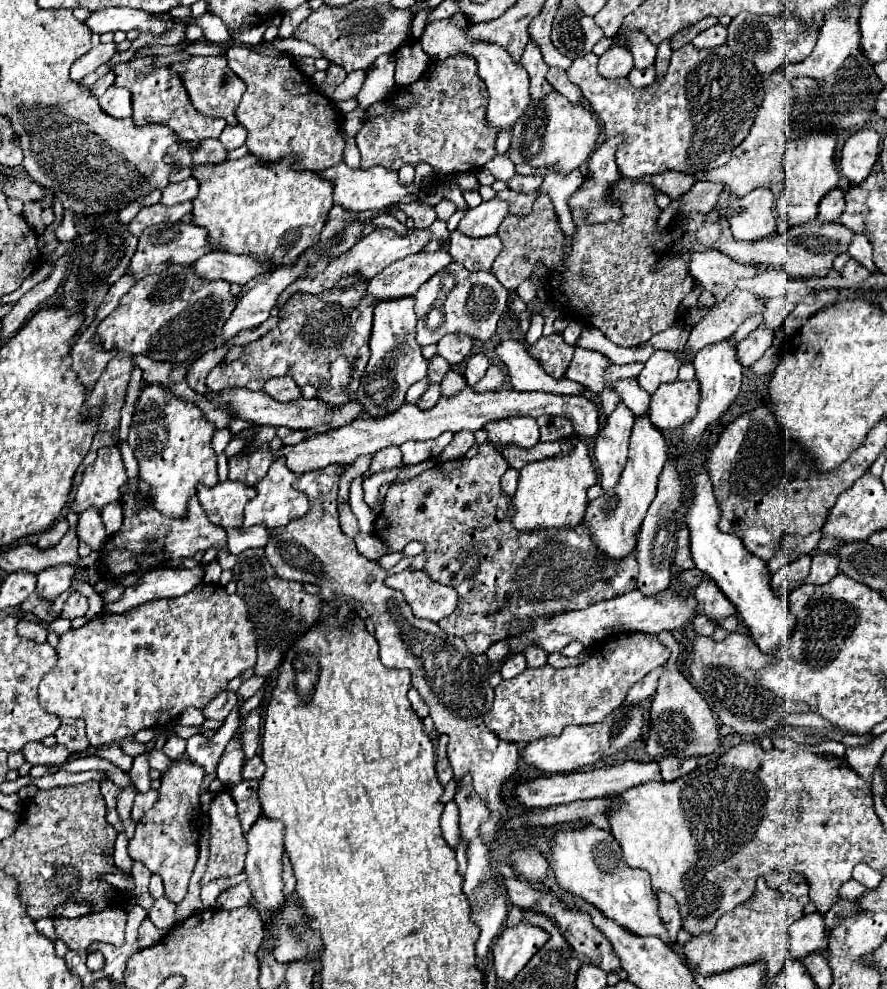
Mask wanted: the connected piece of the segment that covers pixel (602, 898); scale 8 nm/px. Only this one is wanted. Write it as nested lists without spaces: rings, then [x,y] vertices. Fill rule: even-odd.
[[[599,828],[559,830],[555,834],[555,846],[551,850],[551,866],[557,882],[571,894],[583,898],[595,906],[605,918],[617,922],[625,930],[637,936],[659,936],[665,944],[671,944],[667,928],[659,916],[659,900],[651,890],[651,882],[645,870],[627,868],[623,854],[611,832]]]

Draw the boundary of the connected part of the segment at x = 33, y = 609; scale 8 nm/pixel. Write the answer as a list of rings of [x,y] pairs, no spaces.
[[[33,592],[23,604],[21,604],[21,612],[27,612],[27,614],[35,614],[43,624],[51,624],[57,616],[55,612],[51,610],[53,606],[53,600],[43,600],[37,596],[37,592]]]

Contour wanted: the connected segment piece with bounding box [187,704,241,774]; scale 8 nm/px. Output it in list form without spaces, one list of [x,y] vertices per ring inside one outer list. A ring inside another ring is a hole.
[[[237,704],[231,710],[231,714],[225,718],[225,723],[213,737],[205,738],[199,734],[199,736],[191,736],[187,740],[187,756],[195,764],[199,762],[199,766],[203,766],[206,774],[214,772],[227,742],[233,738],[237,724],[239,724],[239,708],[241,708],[241,704]]]

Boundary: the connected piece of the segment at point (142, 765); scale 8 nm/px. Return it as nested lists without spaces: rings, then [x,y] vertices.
[[[137,756],[129,776],[131,776],[131,780],[133,780],[138,792],[145,793],[150,790],[151,778],[149,778],[149,770],[151,768],[149,768],[147,756]]]

